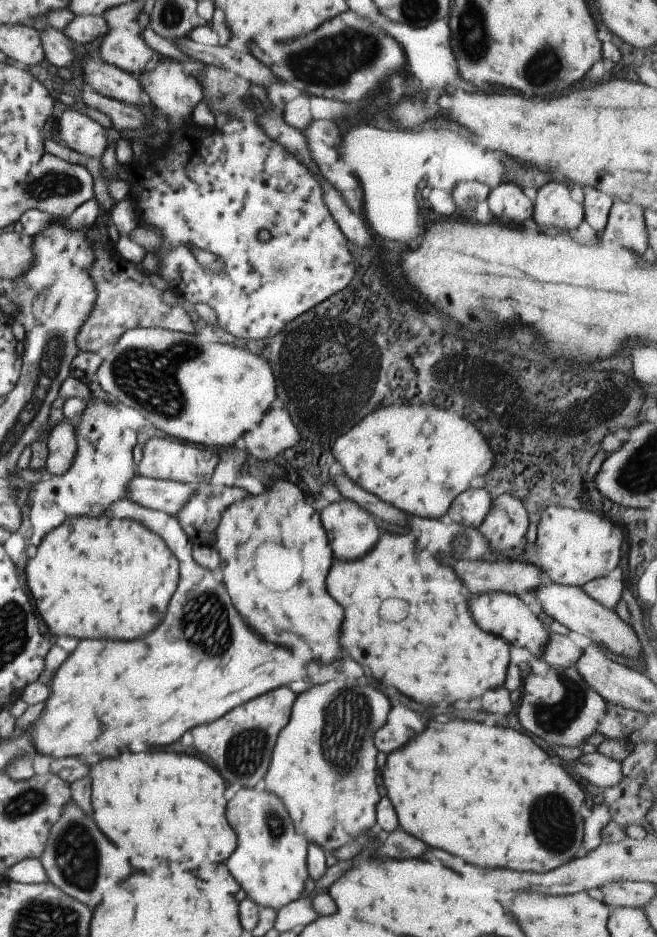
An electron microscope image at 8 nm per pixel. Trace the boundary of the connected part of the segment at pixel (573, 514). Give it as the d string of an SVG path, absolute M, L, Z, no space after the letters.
M557 504L543 508L537 525L536 544L528 546L524 556L509 560L528 562L555 583L581 587L597 578L615 575L620 563L622 530L602 515L586 509L575 510Z

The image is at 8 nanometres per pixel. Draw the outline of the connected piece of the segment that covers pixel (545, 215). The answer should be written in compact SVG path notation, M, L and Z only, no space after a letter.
M550 181L537 190L534 220L542 228L572 230L584 220L583 205L572 200L570 188L566 184Z

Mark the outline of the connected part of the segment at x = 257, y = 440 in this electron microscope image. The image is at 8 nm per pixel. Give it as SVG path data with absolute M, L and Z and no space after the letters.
M278 400L264 414L258 426L248 430L242 438L246 451L262 462L272 460L278 454L282 455L302 440L298 428L294 428L294 422L290 420L290 414L286 412L286 408L282 408Z

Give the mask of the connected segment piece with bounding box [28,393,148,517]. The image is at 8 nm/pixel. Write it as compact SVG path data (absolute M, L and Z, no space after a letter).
M94 396L86 400L86 407L78 417L74 426L74 436L76 436L76 456L70 465L68 472L64 476L45 477L43 481L34 483L30 488L28 504L58 504L64 506L68 516L92 516L92 514L104 514L108 506L112 506L120 500L128 499L128 484L134 480L137 474L137 466L134 464L134 454L136 444L141 439L139 430L146 427L147 420L131 406L126 406L122 402L103 400Z

